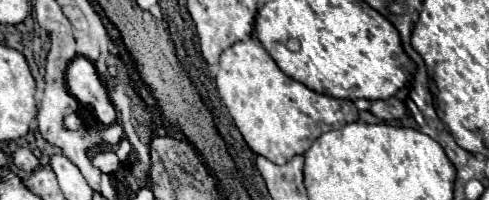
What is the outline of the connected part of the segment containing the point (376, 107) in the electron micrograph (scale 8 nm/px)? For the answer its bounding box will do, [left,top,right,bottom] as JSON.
[370,98,406,120]

